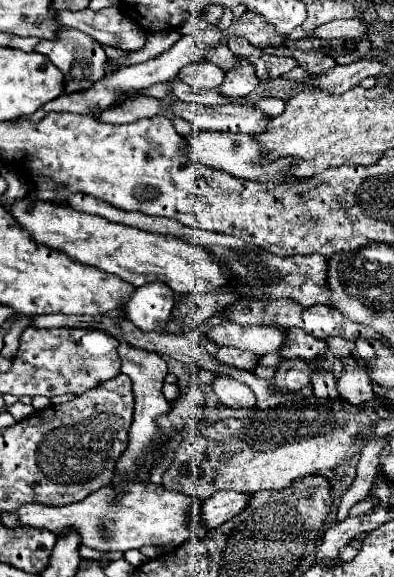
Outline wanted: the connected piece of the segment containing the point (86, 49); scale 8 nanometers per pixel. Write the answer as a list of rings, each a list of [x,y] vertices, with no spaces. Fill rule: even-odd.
[[[60,29],[56,33],[56,39],[52,39],[52,41],[40,41],[34,49],[38,53],[44,53],[46,57],[50,57],[50,61],[64,73],[66,93],[88,89],[94,81],[98,81],[100,77],[104,77],[104,71],[106,71],[106,53],[102,51],[100,43],[92,41],[92,37],[88,37],[86,33],[80,33],[76,29]]]

